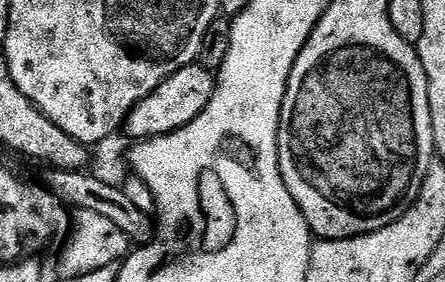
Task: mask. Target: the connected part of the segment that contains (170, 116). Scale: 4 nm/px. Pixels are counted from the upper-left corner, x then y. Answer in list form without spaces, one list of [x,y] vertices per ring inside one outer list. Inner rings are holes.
[[[199,62],[190,64],[189,67],[178,69],[150,97],[144,97],[142,101],[134,107],[126,120],[126,132],[132,141],[143,141],[146,139],[157,139],[159,135],[169,135],[194,121],[206,105],[210,105],[210,97],[216,88],[216,79],[213,72],[201,67]]]

